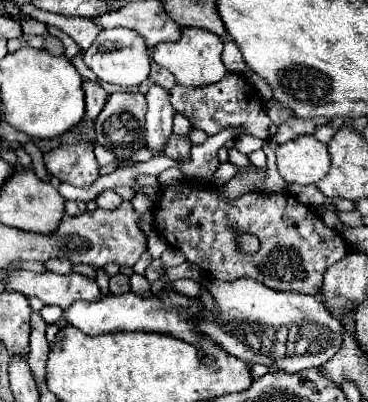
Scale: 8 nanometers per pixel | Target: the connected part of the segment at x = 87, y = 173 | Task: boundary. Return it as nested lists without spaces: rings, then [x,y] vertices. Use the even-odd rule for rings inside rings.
[[[91,143],[61,145],[49,153],[43,153],[45,167],[59,181],[71,183],[81,189],[89,189],[99,179],[99,165],[93,155]]]

